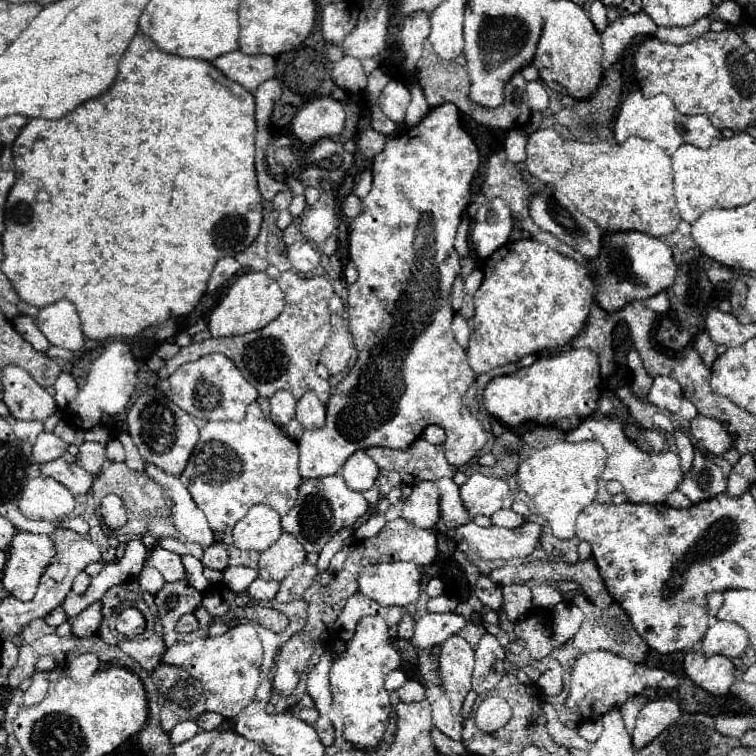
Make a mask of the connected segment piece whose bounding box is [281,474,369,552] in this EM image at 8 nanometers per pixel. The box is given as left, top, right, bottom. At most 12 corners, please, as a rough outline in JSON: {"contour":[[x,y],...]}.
{"contour":[[341,474],[305,478],[281,518],[307,552],[369,510]]}

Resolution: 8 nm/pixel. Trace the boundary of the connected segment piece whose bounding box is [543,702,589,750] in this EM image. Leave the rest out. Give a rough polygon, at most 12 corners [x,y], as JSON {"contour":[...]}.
{"contour":[[543,704],[547,728],[557,744],[587,750],[589,742],[565,726],[553,704]]}

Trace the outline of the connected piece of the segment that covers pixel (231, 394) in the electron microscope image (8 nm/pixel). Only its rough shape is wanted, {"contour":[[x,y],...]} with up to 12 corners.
{"contour":[[209,354],[169,376],[171,400],[203,420],[243,420],[257,390]]}

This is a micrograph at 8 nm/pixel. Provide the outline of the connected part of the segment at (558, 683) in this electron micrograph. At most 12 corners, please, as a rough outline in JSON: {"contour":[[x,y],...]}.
{"contour":[[549,660],[537,680],[543,694],[563,690],[565,668]]}

